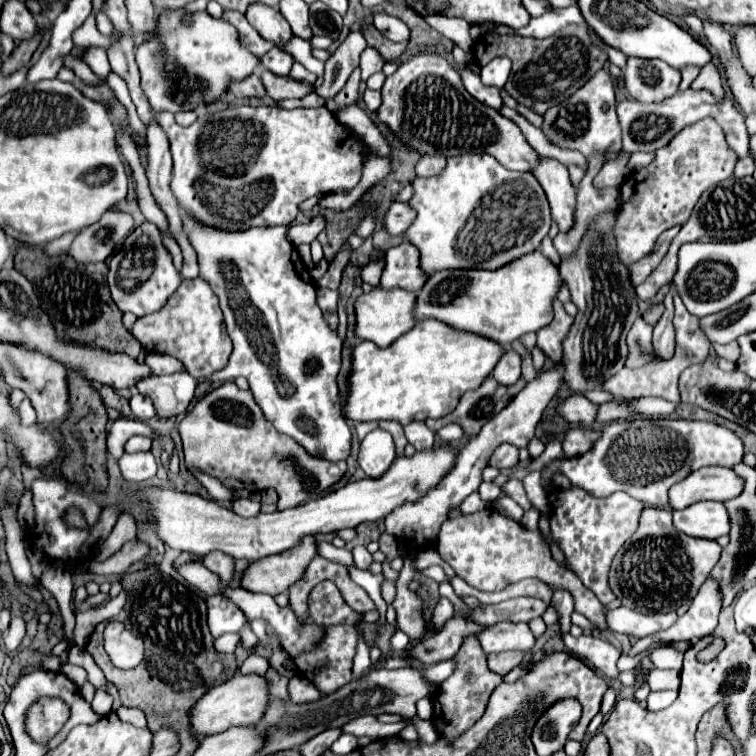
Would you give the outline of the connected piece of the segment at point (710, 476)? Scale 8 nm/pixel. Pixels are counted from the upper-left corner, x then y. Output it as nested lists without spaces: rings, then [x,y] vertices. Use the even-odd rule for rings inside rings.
[[[709,466],[691,472],[685,480],[677,482],[669,490],[669,504],[673,510],[683,510],[701,500],[731,500],[739,496],[743,488],[743,478],[731,468]]]

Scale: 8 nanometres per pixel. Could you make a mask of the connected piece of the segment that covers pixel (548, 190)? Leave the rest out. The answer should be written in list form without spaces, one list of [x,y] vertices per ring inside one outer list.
[[[541,156],[541,164],[533,168],[531,172],[539,184],[543,186],[549,206],[551,206],[551,216],[559,224],[559,230],[565,232],[573,224],[573,210],[575,210],[575,188],[571,186],[569,172],[565,164]]]

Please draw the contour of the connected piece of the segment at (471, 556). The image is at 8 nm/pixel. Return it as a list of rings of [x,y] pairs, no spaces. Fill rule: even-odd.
[[[485,508],[475,514],[461,514],[459,518],[447,520],[441,526],[437,548],[441,558],[453,566],[457,576],[461,576],[469,586],[475,586],[483,592],[499,592],[509,582],[519,582],[525,578],[537,578],[552,589],[566,589],[571,592],[575,600],[575,612],[589,618],[589,622],[599,630],[605,632],[605,616],[607,608],[597,600],[597,596],[583,586],[583,582],[567,568],[563,568],[557,560],[553,560],[545,542],[541,542],[541,532],[531,532],[523,528],[519,522],[499,514],[497,510]]]

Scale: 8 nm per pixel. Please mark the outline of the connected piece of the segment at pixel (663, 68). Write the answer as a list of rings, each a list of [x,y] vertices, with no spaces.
[[[627,58],[623,70],[623,82],[629,96],[641,104],[663,102],[679,90],[681,72],[665,64],[663,60]]]

